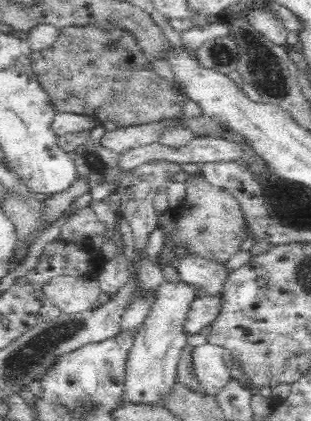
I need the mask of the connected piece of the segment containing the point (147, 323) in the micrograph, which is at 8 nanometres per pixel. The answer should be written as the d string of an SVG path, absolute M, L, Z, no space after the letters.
M163 280L155 294L155 300L134 336L126 361L124 396L134 404L159 404L160 396L168 394L177 380L177 364L180 352L187 345L185 322L192 302L204 296L198 285Z

